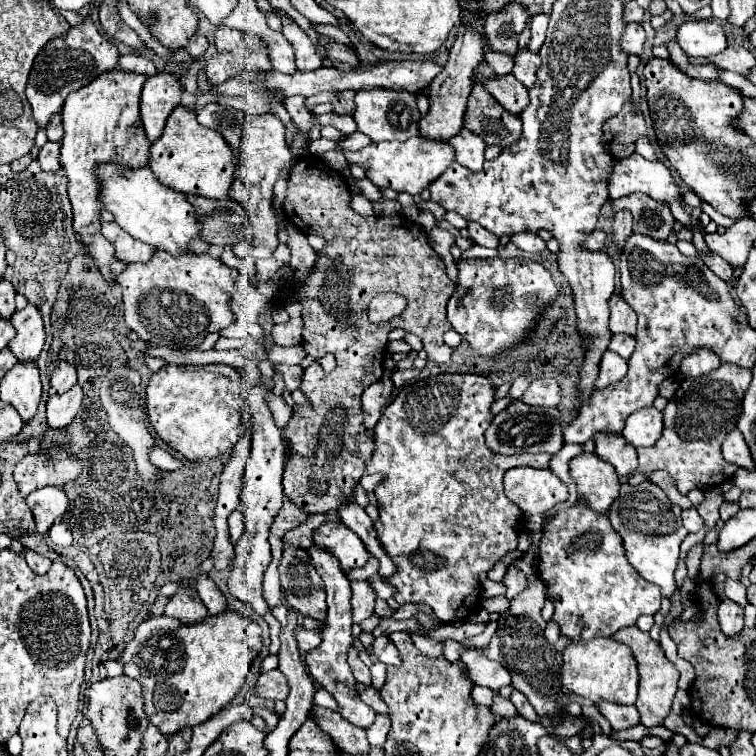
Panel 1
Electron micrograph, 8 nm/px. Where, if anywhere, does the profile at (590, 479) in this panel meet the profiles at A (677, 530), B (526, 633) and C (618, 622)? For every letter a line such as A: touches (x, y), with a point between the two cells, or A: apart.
A: touches (614, 500)
B: apart
C: touches (591, 508)

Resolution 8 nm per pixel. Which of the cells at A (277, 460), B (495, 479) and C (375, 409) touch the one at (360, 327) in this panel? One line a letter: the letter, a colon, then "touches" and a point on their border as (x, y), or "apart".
A: touches (283, 473)
B: touches (371, 453)
C: touches (361, 406)

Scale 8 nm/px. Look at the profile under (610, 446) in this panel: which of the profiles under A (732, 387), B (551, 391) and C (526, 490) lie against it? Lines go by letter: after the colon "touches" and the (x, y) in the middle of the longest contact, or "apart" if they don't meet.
A: touches (637, 459)
B: apart
C: apart

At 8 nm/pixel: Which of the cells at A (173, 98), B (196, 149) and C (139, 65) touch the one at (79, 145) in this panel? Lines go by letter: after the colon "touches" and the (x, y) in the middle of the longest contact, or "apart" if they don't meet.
A: touches (139, 113)
B: touches (148, 154)
C: touches (132, 71)

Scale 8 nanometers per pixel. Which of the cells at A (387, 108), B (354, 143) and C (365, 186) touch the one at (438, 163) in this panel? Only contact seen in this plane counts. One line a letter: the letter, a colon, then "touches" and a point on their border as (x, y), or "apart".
A: touches (395, 140)
B: touches (357, 150)
C: touches (372, 181)

